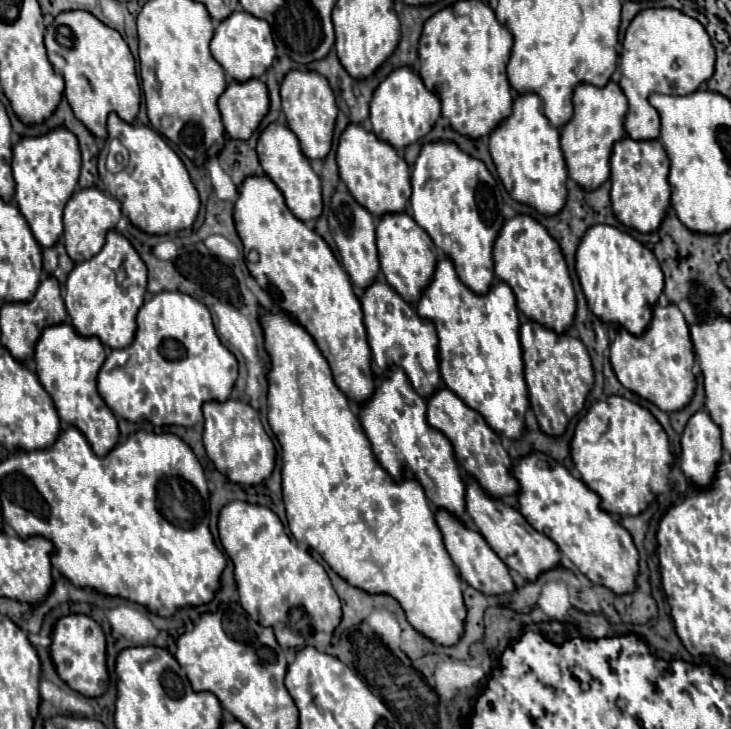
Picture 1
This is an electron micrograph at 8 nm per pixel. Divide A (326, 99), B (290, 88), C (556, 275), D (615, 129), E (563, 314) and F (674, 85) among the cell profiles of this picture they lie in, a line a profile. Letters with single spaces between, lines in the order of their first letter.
A B
C E
D
F

